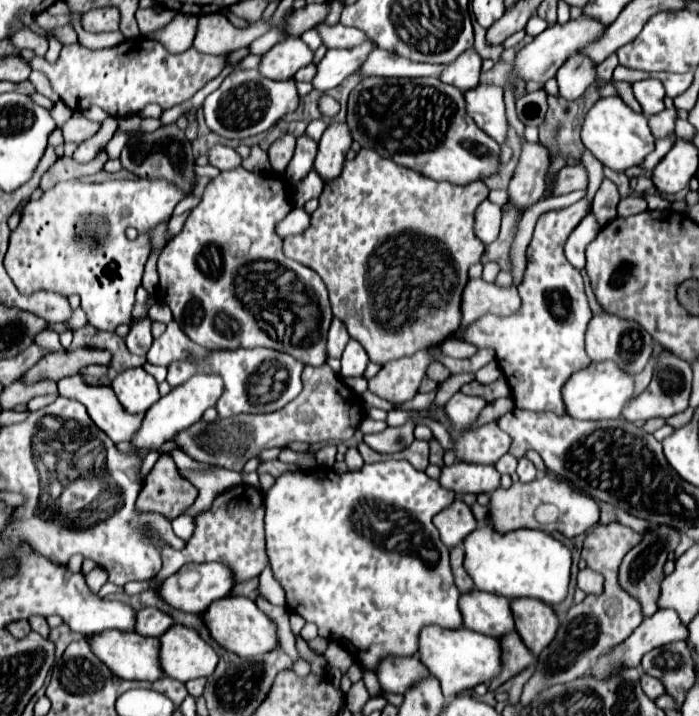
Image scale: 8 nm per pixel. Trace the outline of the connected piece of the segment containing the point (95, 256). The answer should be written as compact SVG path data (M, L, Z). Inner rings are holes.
M79 179L61 181L53 189L45 191L41 199L31 199L23 207L21 221L11 233L9 249L5 255L5 269L23 295L31 295L39 289L57 291L61 295L77 293L81 297L81 309L85 311L87 321L97 329L115 331L117 325L129 325L133 319L135 289L141 285L143 267L151 253L151 229L155 229L159 223L165 223L183 197L187 197L187 191L167 179L131 179L105 183L85 183ZM127 227L135 227L139 231L137 239L127 239Z

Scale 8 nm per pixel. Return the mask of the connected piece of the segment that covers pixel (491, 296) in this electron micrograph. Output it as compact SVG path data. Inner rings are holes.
M469 279L461 297L461 329L469 327L483 315L513 315L521 307L521 297L515 285L499 287L485 279Z

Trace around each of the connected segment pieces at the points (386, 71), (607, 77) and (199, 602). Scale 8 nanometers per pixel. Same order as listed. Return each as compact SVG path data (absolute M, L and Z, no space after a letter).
M375 47L367 61L355 71L361 79L365 77L439 77L441 67L427 63L413 63L401 55L393 55L385 49Z
M613 53L613 55L607 57L603 63L597 65L597 79L601 79L601 81L611 81L613 69L615 69L617 65L619 65L619 63L617 63L617 55Z
M189 563L183 569L179 569L175 575L165 579L165 583L159 589L159 595L169 605L173 605L175 609L181 609L181 611L187 611L187 613L203 613L203 611L207 611L207 607L213 601L219 601L219 599L231 595L235 585L237 585L235 573L223 563L201 563L201 565Z

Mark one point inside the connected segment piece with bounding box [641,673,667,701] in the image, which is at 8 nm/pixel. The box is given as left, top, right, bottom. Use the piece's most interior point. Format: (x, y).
(653, 687)

